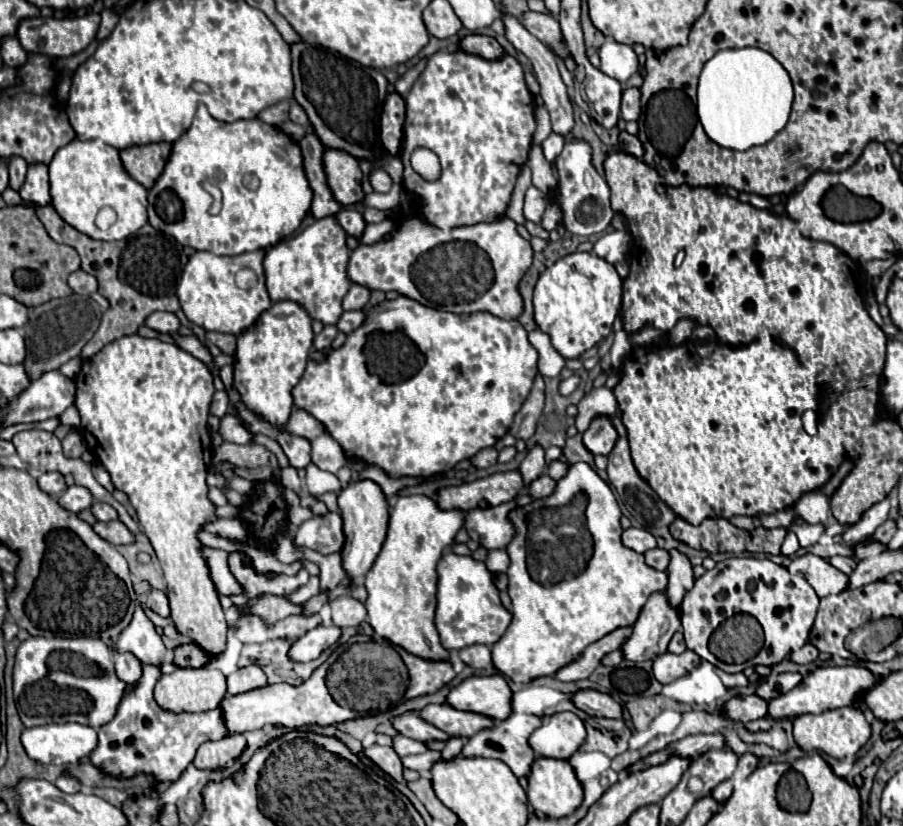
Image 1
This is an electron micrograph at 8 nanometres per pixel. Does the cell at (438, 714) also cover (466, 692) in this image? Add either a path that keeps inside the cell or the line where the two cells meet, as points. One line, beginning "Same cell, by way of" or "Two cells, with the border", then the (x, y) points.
Two cells, with the border (446, 702), (455, 709), (487, 715), (487, 717), (496, 719), (498, 722)

